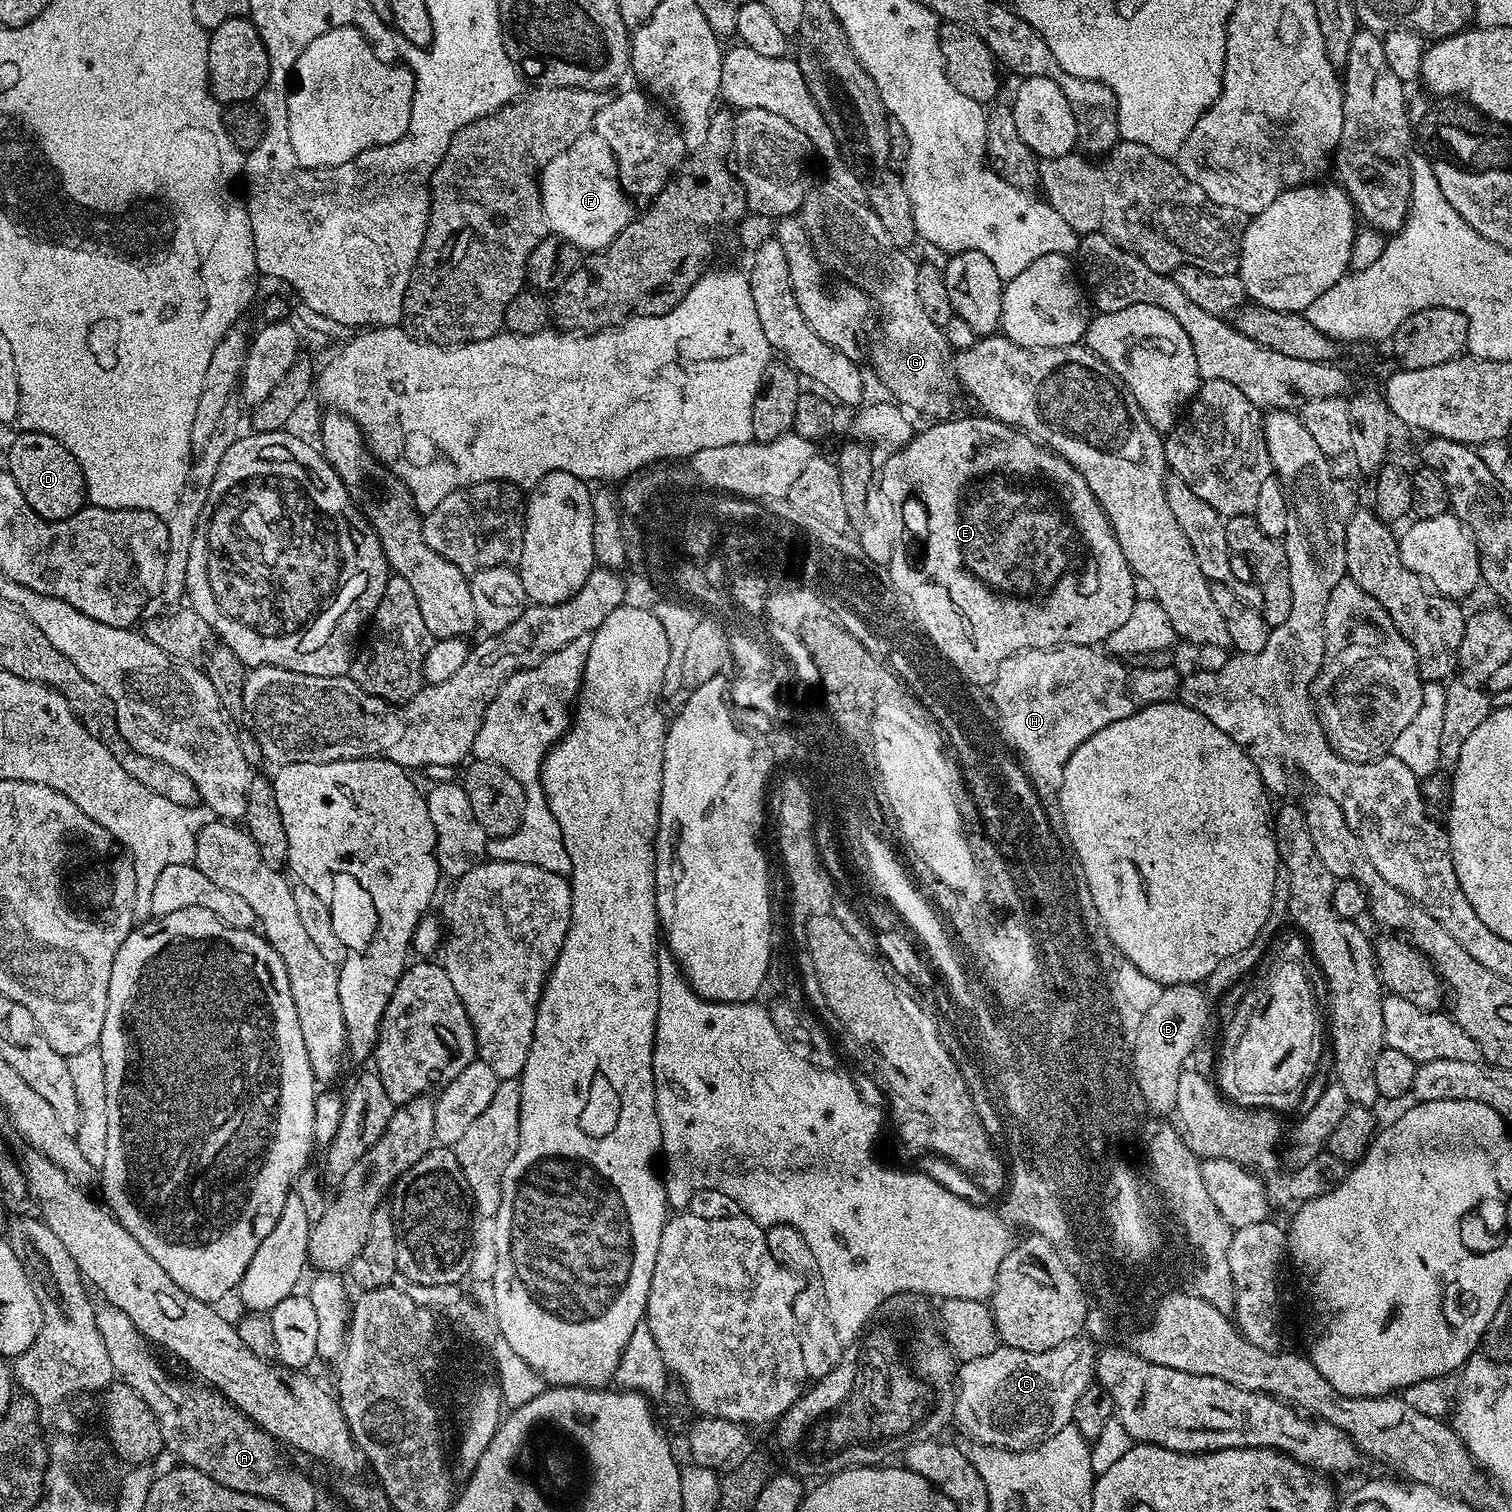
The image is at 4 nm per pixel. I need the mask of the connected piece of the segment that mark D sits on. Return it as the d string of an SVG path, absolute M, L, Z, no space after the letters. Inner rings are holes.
M20 432L12 440L8 448L7 471L12 473L14 482L18 482L18 490L22 490L26 502L37 514L47 520L70 518L86 504L84 475L70 450L58 442L58 438L50 438L50 434L41 432Z

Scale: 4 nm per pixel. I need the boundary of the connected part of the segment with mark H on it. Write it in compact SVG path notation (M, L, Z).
M1087 644L1025 648L1006 658L1000 668L1004 687L997 699L1003 730L1019 748L1020 761L1041 798L1059 793L1066 762L1086 738L1134 710L1128 691L1129 669L1100 651Z

